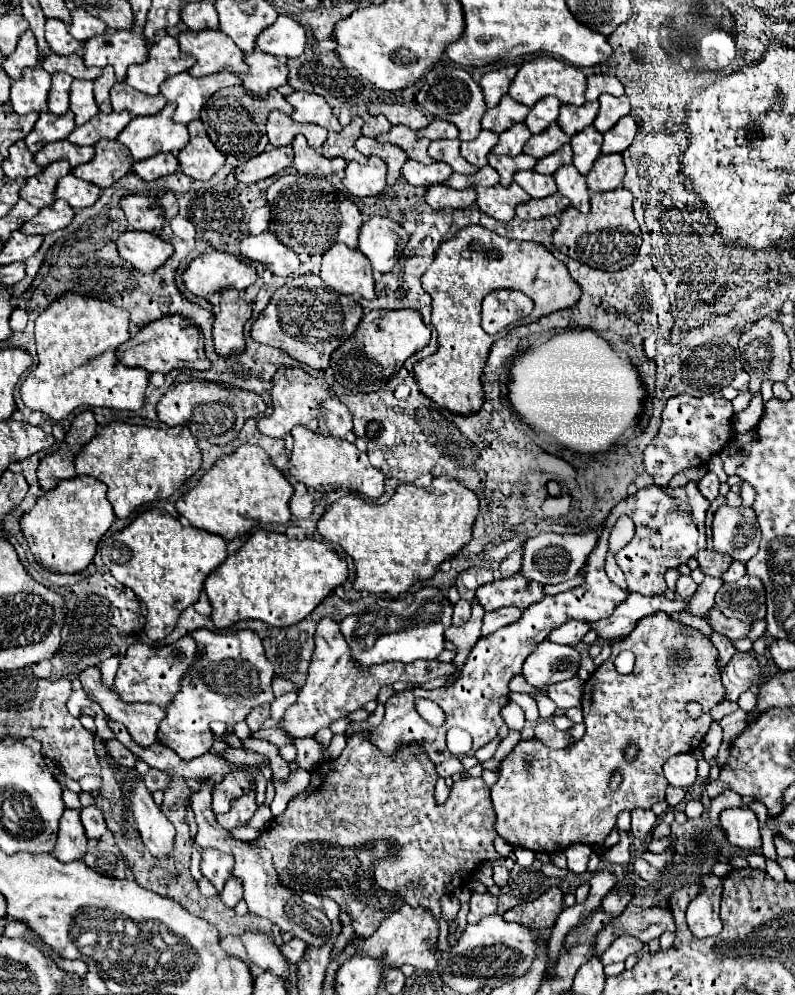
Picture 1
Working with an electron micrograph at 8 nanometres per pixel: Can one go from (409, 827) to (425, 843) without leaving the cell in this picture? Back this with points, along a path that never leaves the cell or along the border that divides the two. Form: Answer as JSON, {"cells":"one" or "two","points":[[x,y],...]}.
{"cells":"one","points":[[420,835]]}

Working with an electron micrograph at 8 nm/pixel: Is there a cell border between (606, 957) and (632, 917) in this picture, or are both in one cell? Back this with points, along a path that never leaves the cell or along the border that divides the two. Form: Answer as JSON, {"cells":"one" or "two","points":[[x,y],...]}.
{"cells":"two","points":[[599,957],[605,950],[607,950],[607,948],[609,948],[609,946],[611,946],[611,944],[619,936],[622,935],[634,936],[643,943]]}

